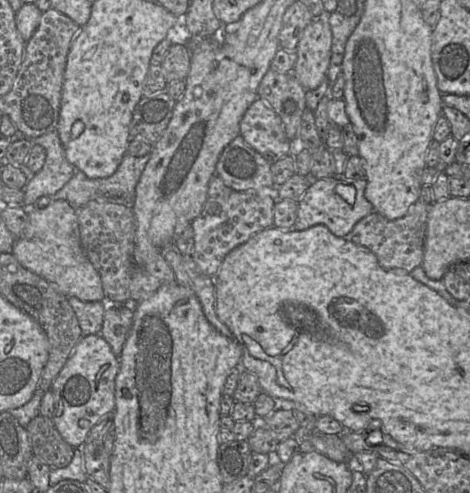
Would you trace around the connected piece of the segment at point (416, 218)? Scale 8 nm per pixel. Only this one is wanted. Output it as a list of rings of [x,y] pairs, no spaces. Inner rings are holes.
[[[418,200],[403,217],[396,220],[388,220],[373,210],[371,214],[359,220],[352,231],[343,238],[369,249],[375,254],[382,268],[396,270],[398,273],[410,273],[423,262],[430,205]]]

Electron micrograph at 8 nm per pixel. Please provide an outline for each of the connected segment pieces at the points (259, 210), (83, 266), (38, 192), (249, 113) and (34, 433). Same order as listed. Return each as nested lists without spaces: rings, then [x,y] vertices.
[[[236,190],[224,196],[208,197],[200,215],[191,223],[194,235],[192,259],[199,270],[214,277],[228,253],[257,233],[272,227],[276,200],[273,192]]]
[[[66,200],[51,201],[47,207],[35,208],[29,213],[27,227],[24,234],[15,239],[12,254],[23,267],[44,278],[66,297],[74,296],[84,302],[106,300],[101,277],[81,244],[76,208]]]
[[[17,131],[8,139],[11,143],[28,139],[32,144],[42,146],[46,151],[42,169],[27,182],[24,188],[24,205],[34,204],[42,196],[51,197],[75,175],[76,168],[67,160],[57,131],[34,138],[25,138]]]
[[[257,98],[245,112],[240,122],[240,135],[251,148],[272,163],[292,154],[293,149],[299,146],[287,138],[281,118],[262,98]]]
[[[37,415],[26,427],[34,455],[50,468],[64,468],[73,459],[75,448],[60,435],[52,418]]]

